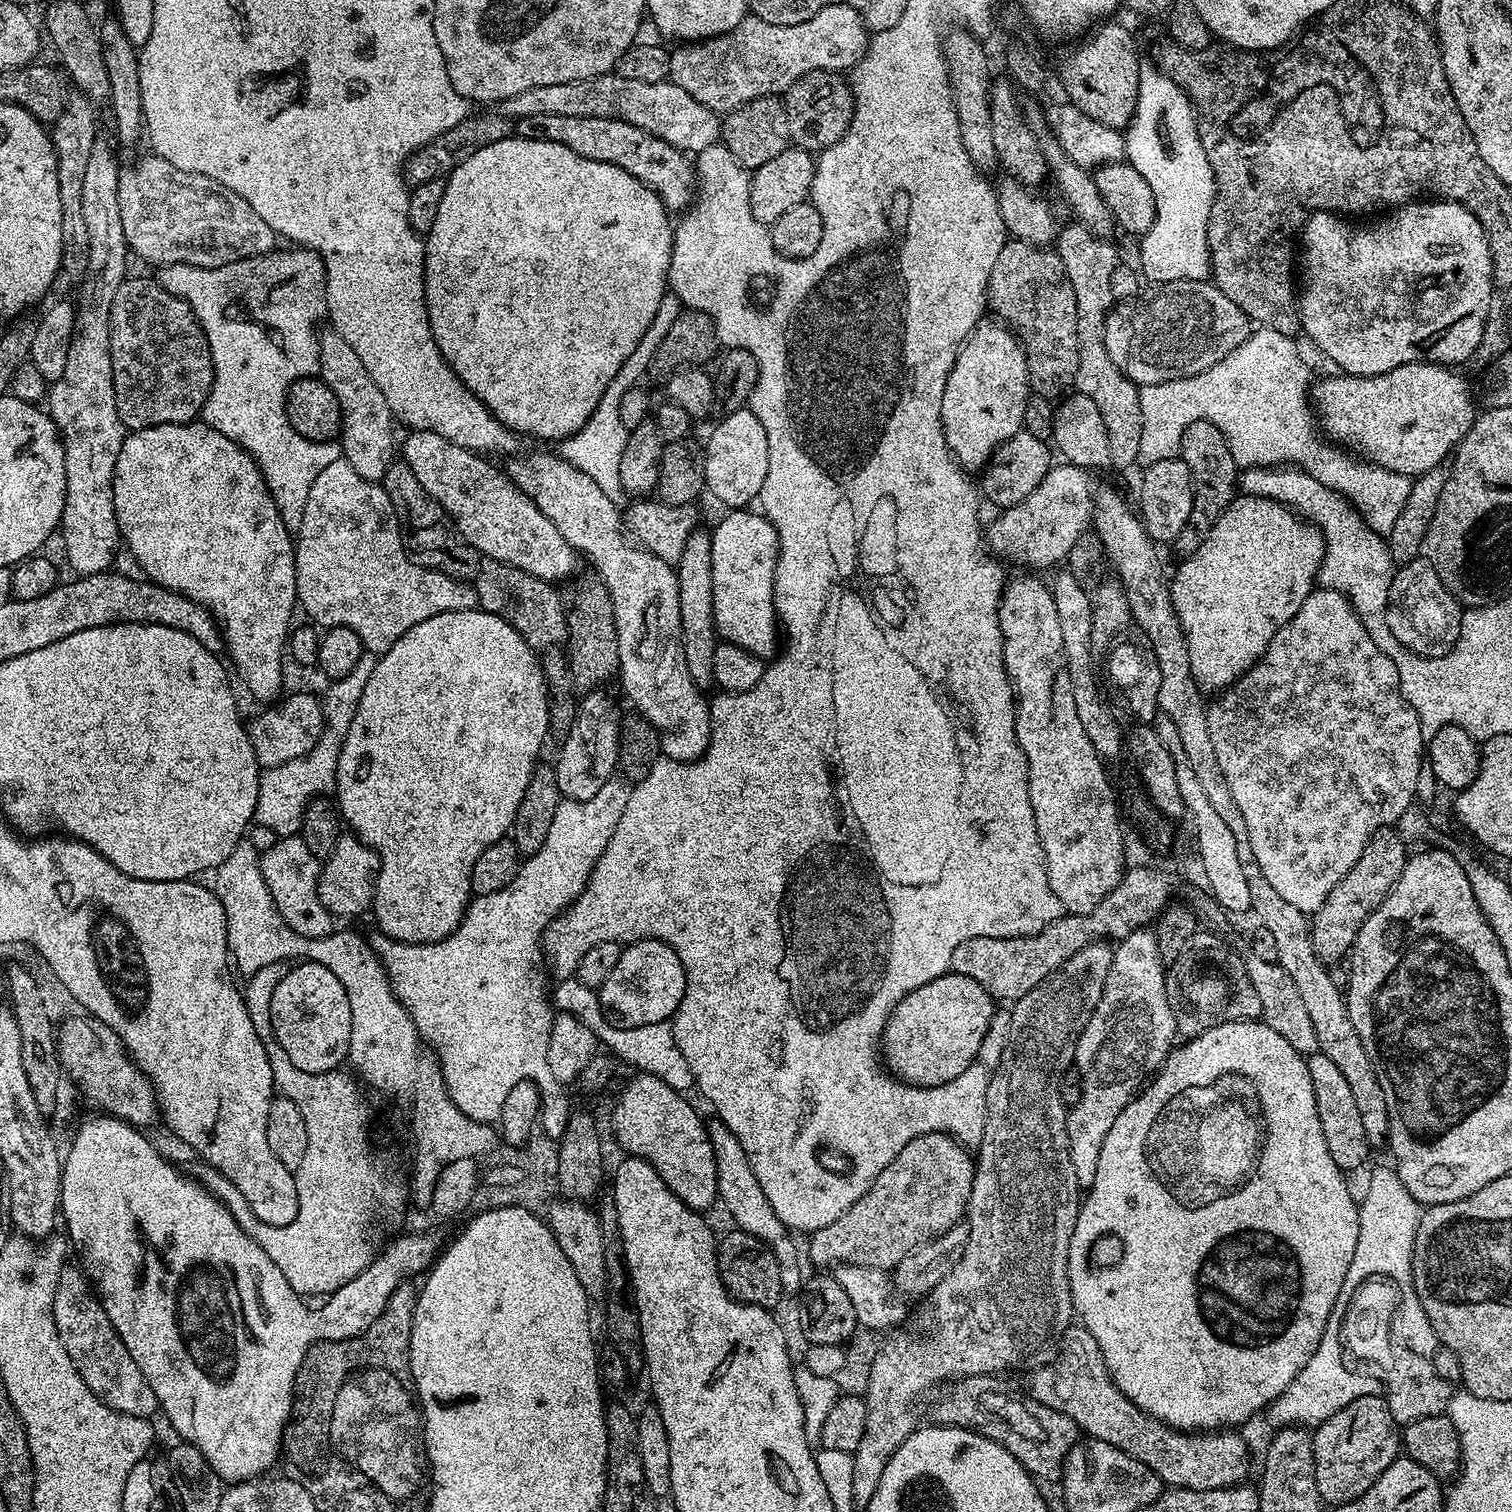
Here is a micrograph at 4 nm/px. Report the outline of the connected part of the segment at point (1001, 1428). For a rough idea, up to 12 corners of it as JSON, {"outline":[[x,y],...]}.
{"outline":[[995,1375],[965,1376],[933,1425],[1010,1450],[1059,1481],[1082,1436],[1066,1414]]}

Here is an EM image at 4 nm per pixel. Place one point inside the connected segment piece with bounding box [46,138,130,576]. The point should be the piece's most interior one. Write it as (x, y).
(82, 404)

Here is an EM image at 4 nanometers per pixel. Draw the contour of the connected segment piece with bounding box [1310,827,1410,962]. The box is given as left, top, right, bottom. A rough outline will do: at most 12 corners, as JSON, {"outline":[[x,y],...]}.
{"outline":[[1395,827],[1311,913],[1312,945],[1340,962],[1410,855]]}

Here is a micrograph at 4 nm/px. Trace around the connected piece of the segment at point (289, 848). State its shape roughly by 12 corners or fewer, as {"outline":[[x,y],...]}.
{"outline":[[299,834],[260,857],[262,878],[294,934],[334,930],[318,898],[322,864]]}

